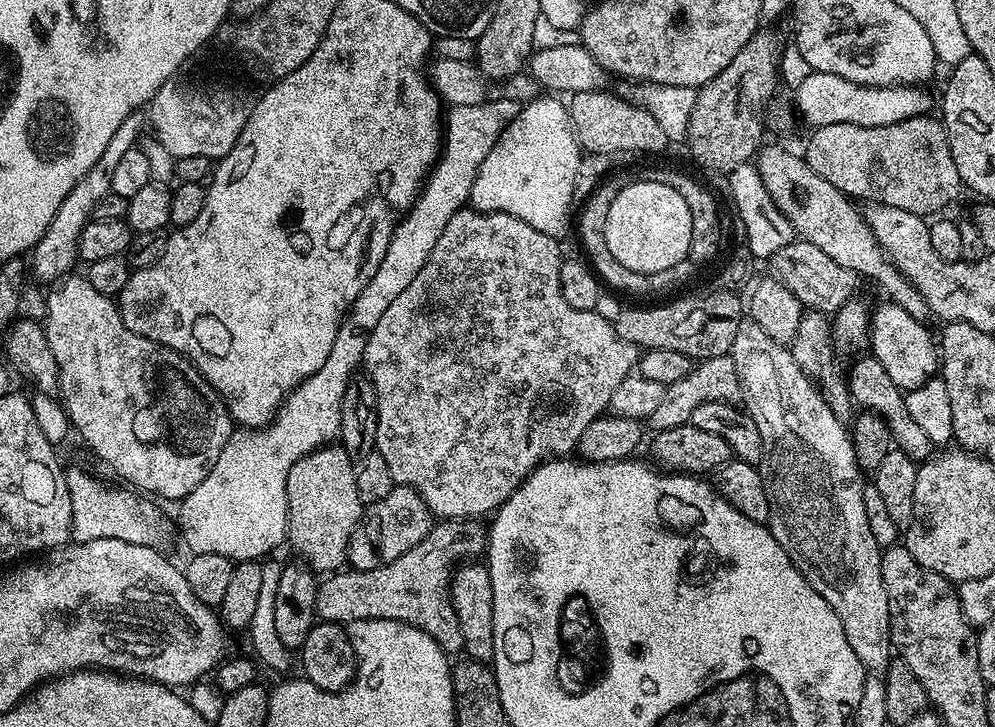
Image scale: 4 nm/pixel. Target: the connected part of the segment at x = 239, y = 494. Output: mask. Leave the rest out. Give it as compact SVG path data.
M413 204L411 210L403 220L396 225L394 234L390 238L390 246L386 246L386 258L382 258L382 266L374 270L374 278L358 294L358 298L352 303L352 309L348 315L340 321L340 329L334 338L334 346L330 346L330 358L322 362L322 370L318 370L310 378L306 378L295 390L288 395L281 404L276 415L269 424L265 424L259 430L236 430L226 442L222 454L218 454L218 462L210 466L210 474L183 500L179 501L180 508L180 532L188 543L189 553L195 554L222 554L234 562L245 560L259 561L260 556L272 552L281 543L285 543L288 534L288 499L286 498L286 474L294 462L298 462L306 454L310 454L316 448L331 445L340 434L340 407L342 406L342 394L346 394L346 386L357 375L358 369L364 363L364 351L366 342L370 338L370 332L374 326L378 326L383 312L390 307L390 302L414 282L412 274L418 274L422 266L426 266L426 260L404 260L404 242L416 242L418 238L430 236L432 228L428 228L428 214L420 212L420 207Z

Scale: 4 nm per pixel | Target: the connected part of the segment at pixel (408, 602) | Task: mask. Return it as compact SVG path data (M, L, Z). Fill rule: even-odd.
M479 519L474 520L445 520L443 522L433 523L431 530L426 534L426 538L422 542L418 542L418 546L414 546L410 550L406 550L406 554L402 554L402 558L394 558L389 564L383 564L377 568L371 568L365 572L357 572L355 570L337 570L327 578L319 581L316 589L316 615L321 621L347 626L355 624L358 620L393 620L394 622L402 622L414 626L418 630L422 630L426 634L430 634L430 638L434 638L434 642L440 644L440 649L446 654L463 653L464 643L462 642L462 634L458 626L458 614L454 612L452 605L452 573L457 567L465 562L475 561L477 558L483 557L486 552L486 528Z

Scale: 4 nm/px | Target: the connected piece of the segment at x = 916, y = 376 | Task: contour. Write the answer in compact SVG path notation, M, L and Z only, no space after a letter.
M891 302L885 303L885 308L875 309L870 329L870 352L878 362L882 362L886 374L898 386L900 391L907 393L937 375L941 367L937 341L928 333L928 324L916 318L910 318L902 306Z

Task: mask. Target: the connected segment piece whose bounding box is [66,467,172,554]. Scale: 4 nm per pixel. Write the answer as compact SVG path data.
M71 467L66 472L66 486L70 490L71 539L75 543L98 542L98 538L118 538L122 542L134 542L134 546L150 546L159 552L171 553L172 528L156 509L155 499L141 498L124 486L110 492L106 487L95 484L86 473Z

